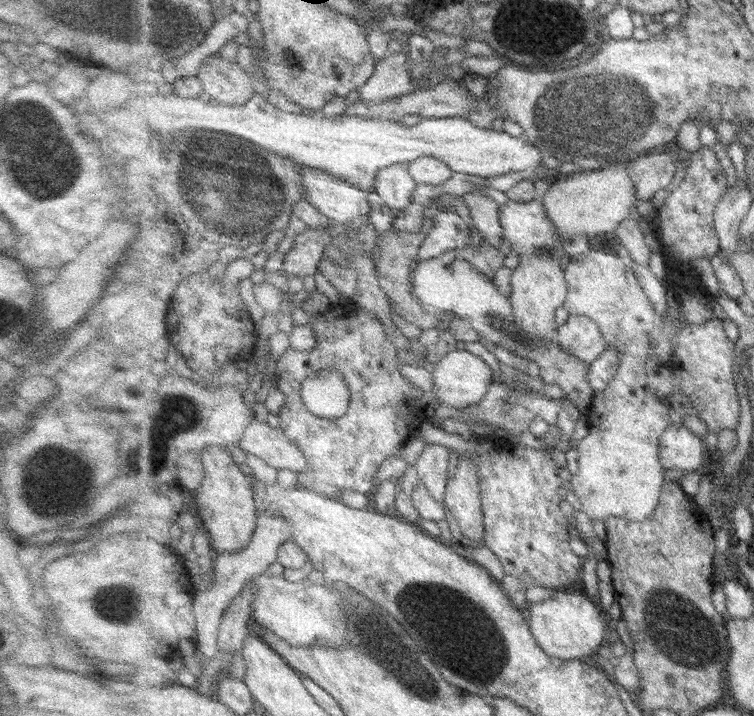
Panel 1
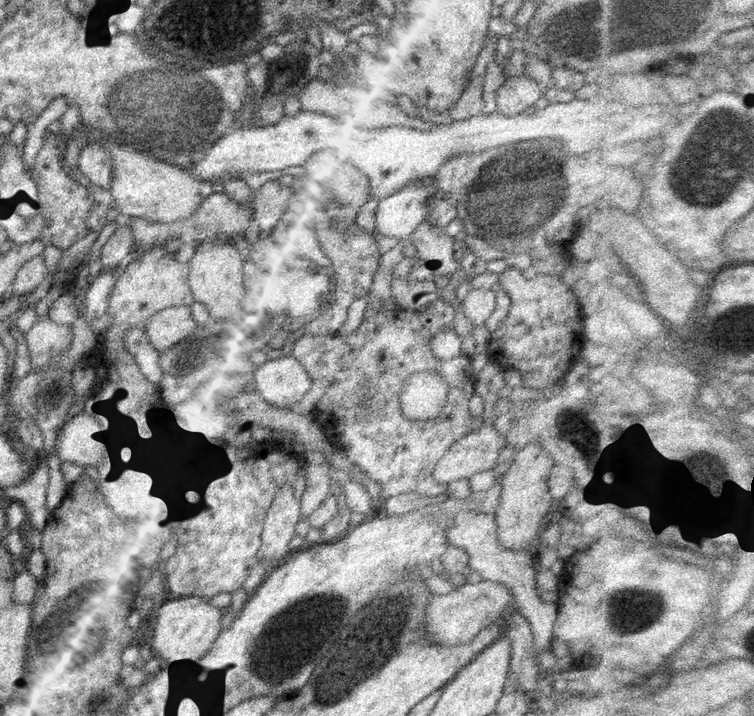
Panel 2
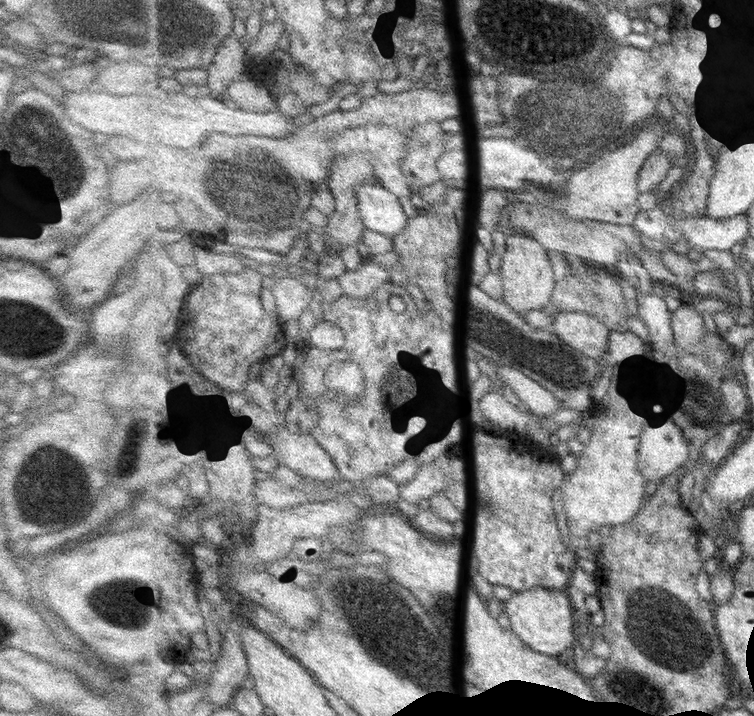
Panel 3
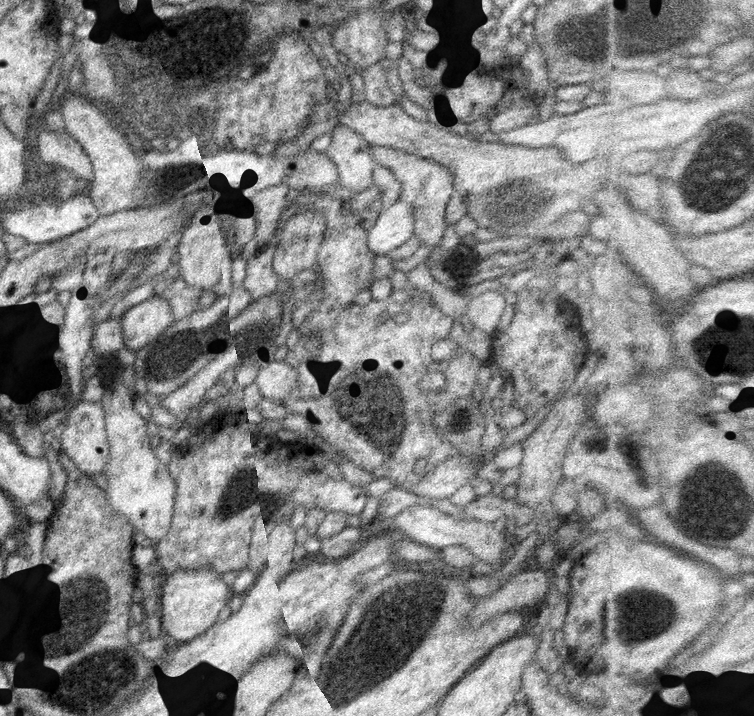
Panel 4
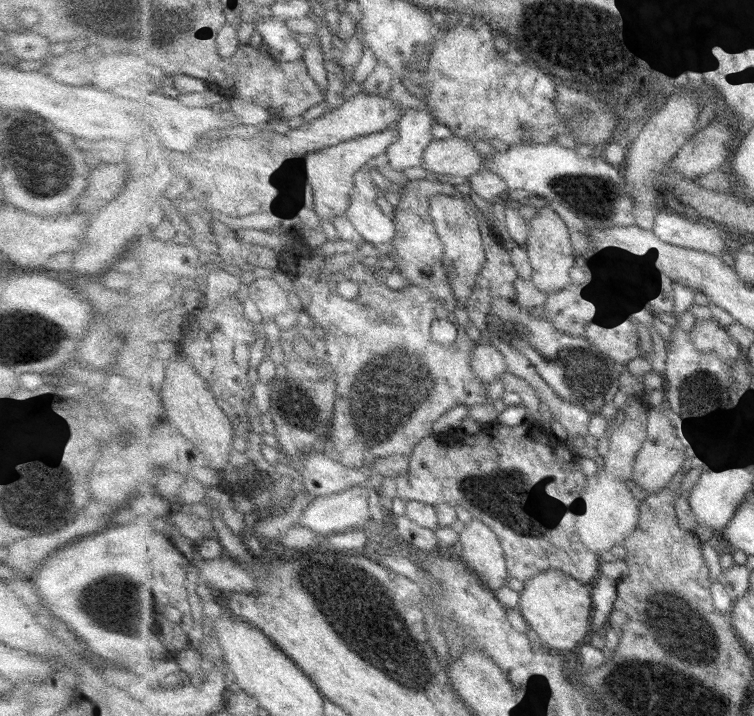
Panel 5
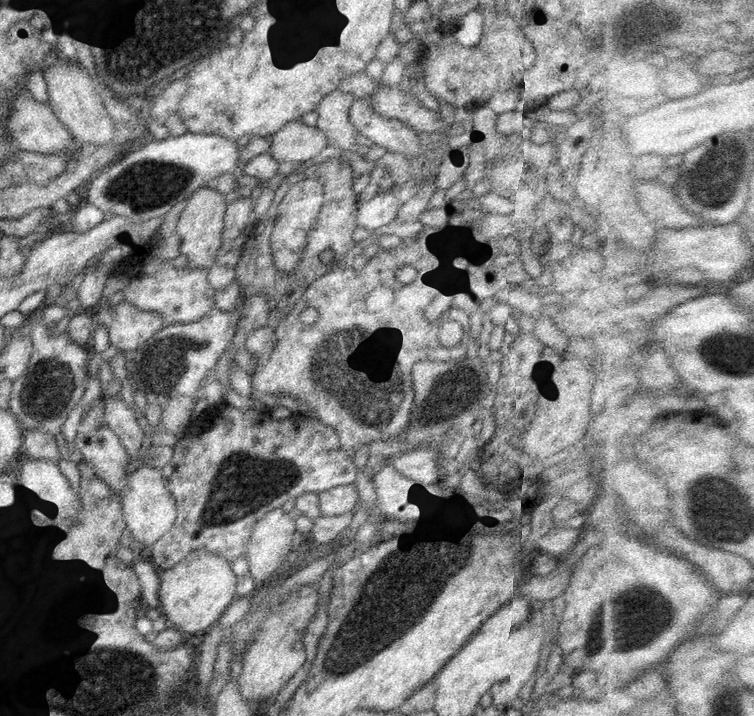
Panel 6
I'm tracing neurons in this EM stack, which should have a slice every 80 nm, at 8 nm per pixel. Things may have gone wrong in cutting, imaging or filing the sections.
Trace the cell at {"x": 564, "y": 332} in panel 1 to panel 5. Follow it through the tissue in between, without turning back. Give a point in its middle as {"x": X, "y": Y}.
{"x": 616, "y": 336}

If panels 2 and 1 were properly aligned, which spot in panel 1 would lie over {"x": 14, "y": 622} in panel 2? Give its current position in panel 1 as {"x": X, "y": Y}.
{"x": 743, "y": 629}

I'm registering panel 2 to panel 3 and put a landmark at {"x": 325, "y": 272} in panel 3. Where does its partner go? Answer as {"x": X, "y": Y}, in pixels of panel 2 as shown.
{"x": 447, "y": 280}

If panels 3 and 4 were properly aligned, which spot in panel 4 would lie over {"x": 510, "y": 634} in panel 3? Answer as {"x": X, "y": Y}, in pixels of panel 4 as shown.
{"x": 220, "y": 621}

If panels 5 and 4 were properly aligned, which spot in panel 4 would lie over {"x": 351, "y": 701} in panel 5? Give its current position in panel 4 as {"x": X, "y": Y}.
{"x": 405, "y": 713}

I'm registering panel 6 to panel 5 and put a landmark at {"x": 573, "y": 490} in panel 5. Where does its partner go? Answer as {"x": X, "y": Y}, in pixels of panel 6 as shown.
{"x": 180, "y": 476}

